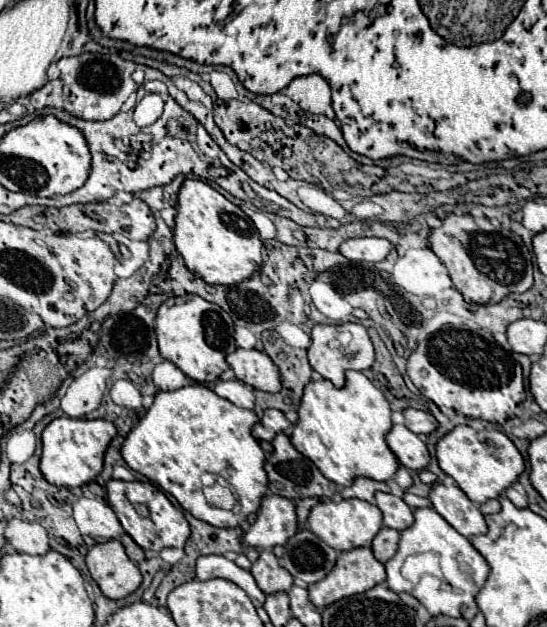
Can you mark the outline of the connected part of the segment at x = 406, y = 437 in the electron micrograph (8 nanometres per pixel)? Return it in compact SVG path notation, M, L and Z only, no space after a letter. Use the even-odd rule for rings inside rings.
M393 411L392 422L391 431L387 433L387 445L397 455L399 463L415 471L425 469L431 459L427 445L413 431L405 427L404 416L401 412Z

